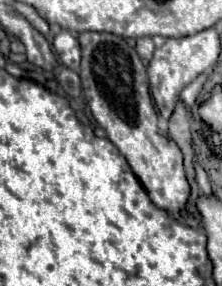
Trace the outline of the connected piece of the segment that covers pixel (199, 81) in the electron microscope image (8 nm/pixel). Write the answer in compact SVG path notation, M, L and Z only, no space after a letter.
M199 75L193 83L189 83L189 85L181 91L181 101L185 103L187 109L191 109L191 107L195 105L197 95L199 95L199 91L201 91L201 87L203 87L203 81L205 81L205 75Z

